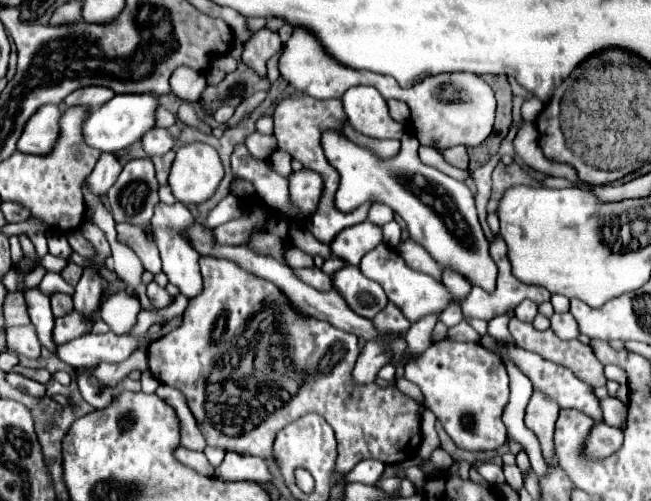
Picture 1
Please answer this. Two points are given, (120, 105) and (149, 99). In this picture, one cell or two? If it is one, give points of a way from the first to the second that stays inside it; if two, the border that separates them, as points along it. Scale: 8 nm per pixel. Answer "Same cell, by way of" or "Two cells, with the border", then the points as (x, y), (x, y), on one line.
Same cell, by way of (135, 105)

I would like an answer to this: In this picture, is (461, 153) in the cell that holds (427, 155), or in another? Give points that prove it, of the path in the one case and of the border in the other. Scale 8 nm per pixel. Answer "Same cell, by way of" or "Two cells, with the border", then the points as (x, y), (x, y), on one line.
Two cells, with the border (442, 151), (442, 155), (444, 155), (445, 160), (451, 166), (460, 168), (460, 171), (467, 171), (468, 169)

